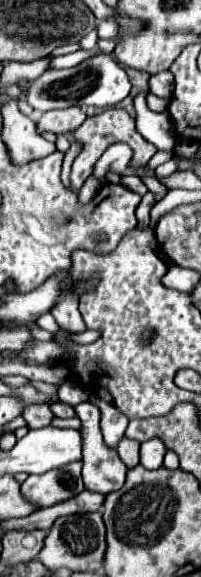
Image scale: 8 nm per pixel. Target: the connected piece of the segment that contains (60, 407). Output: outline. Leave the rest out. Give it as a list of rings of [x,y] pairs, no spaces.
[[[55,402],[55,404],[51,404],[51,412],[53,412],[53,416],[57,416],[57,418],[73,418],[73,416],[75,416],[73,406],[63,404],[63,402]]]

